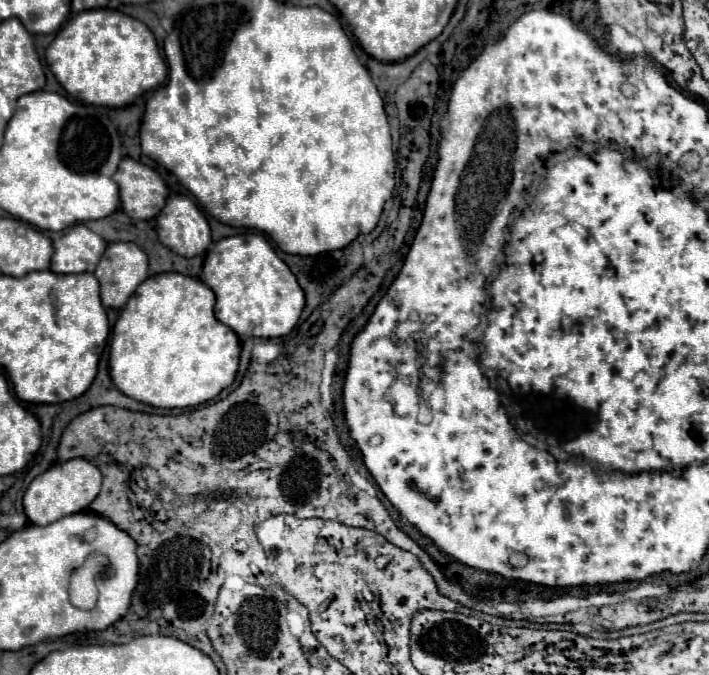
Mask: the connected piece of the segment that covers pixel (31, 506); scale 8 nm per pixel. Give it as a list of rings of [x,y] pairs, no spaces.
[[[84,458],[56,462],[44,474],[36,476],[32,480],[32,484],[28,486],[28,490],[24,494],[24,510],[26,510],[26,516],[28,516],[28,520],[32,524],[46,526],[46,524],[52,524],[52,522],[60,520],[66,514],[82,512],[98,496],[100,484],[102,484],[102,474],[100,474],[100,470],[92,462],[88,462]]]

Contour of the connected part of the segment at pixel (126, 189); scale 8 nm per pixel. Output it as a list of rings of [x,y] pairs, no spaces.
[[[124,158],[114,174],[120,186],[122,210],[134,220],[150,220],[160,214],[166,204],[168,188],[160,174],[134,158]]]

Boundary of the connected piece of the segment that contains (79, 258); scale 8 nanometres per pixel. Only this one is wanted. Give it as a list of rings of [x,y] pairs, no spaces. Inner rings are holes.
[[[76,224],[64,231],[63,236],[52,241],[54,253],[50,270],[56,274],[94,272],[106,242],[84,224]]]

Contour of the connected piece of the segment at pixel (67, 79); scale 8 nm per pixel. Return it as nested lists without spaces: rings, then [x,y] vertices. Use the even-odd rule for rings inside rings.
[[[112,8],[78,12],[46,48],[46,62],[70,96],[108,108],[132,104],[134,98],[160,86],[168,76],[168,66],[148,26]]]

